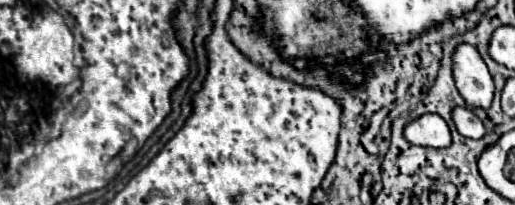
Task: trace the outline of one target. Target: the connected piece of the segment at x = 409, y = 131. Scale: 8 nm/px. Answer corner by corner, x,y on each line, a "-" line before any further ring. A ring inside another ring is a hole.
426,113
410,121
404,129
404,137
414,145
434,147
434,149
442,149
452,143
450,127
440,115
432,115
432,113

